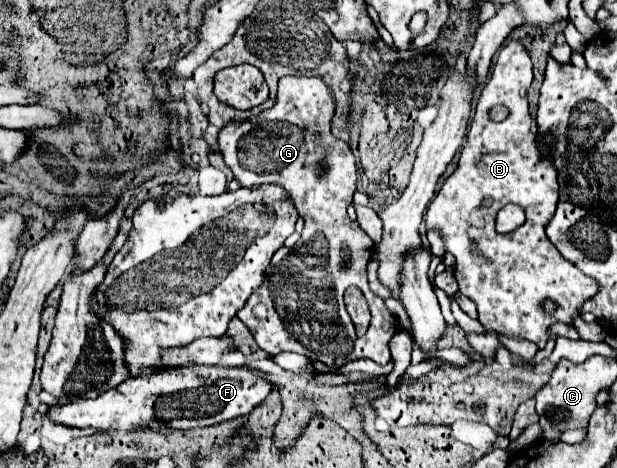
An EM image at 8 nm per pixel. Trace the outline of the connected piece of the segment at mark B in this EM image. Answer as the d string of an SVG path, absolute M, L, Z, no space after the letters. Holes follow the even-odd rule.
M509 41L493 67L491 79L483 85L481 97L477 101L475 117L469 125L467 141L461 149L461 157L457 163L457 169L443 179L441 189L437 197L431 201L425 223L427 227L439 227L445 239L445 249L451 251L457 259L455 263L455 279L459 283L459 293L469 297L479 311L479 323L485 329L495 329L497 333L511 337L511 339L527 339L537 343L539 349L543 349L549 341L549 329L555 323L567 323L573 325L573 317L579 315L579 307L597 295L599 287L595 279L583 275L579 269L575 269L567 259L563 259L553 247L553 243L545 235L545 227L551 221L551 215L555 215L555 203L559 199L559 181L557 171L553 165L553 155L541 153L541 135L533 133L533 119L529 113L527 103L527 89L533 81L533 63L531 55L525 49L521 41ZM495 105L505 105L509 109L509 117L501 123L495 123L489 119L489 111ZM507 203L517 203L523 207L527 219L521 227L517 227L511 233L497 233L495 229L495 217L499 209L503 209ZM471 243L477 243L477 255L471 253ZM543 299L557 301L559 309L553 315L547 315L541 311Z

